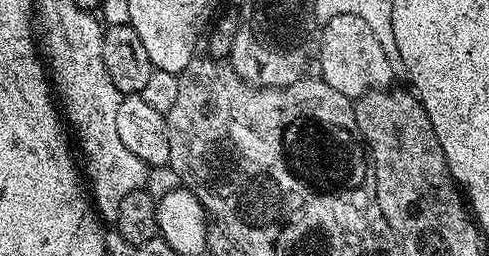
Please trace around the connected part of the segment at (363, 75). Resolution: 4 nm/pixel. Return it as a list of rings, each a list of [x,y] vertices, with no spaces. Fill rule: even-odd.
[[[333,16],[322,23],[323,35],[319,38],[319,70],[323,82],[341,96],[352,100],[370,90],[386,90],[396,81],[389,56],[385,56],[373,28],[361,16]]]

